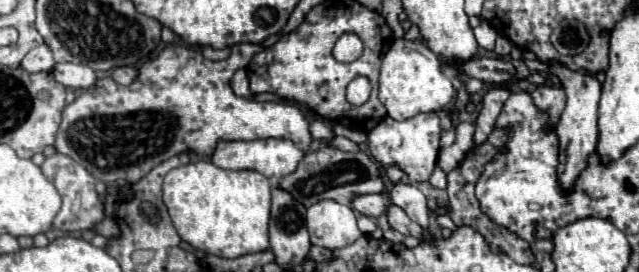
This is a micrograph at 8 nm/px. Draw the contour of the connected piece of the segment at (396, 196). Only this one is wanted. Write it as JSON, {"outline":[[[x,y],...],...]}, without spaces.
{"outline":[[[397,182],[391,190],[391,202],[399,208],[405,210],[405,214],[423,226],[425,236],[429,234],[429,207],[423,192],[413,186],[413,184],[405,184],[405,182]]]}

